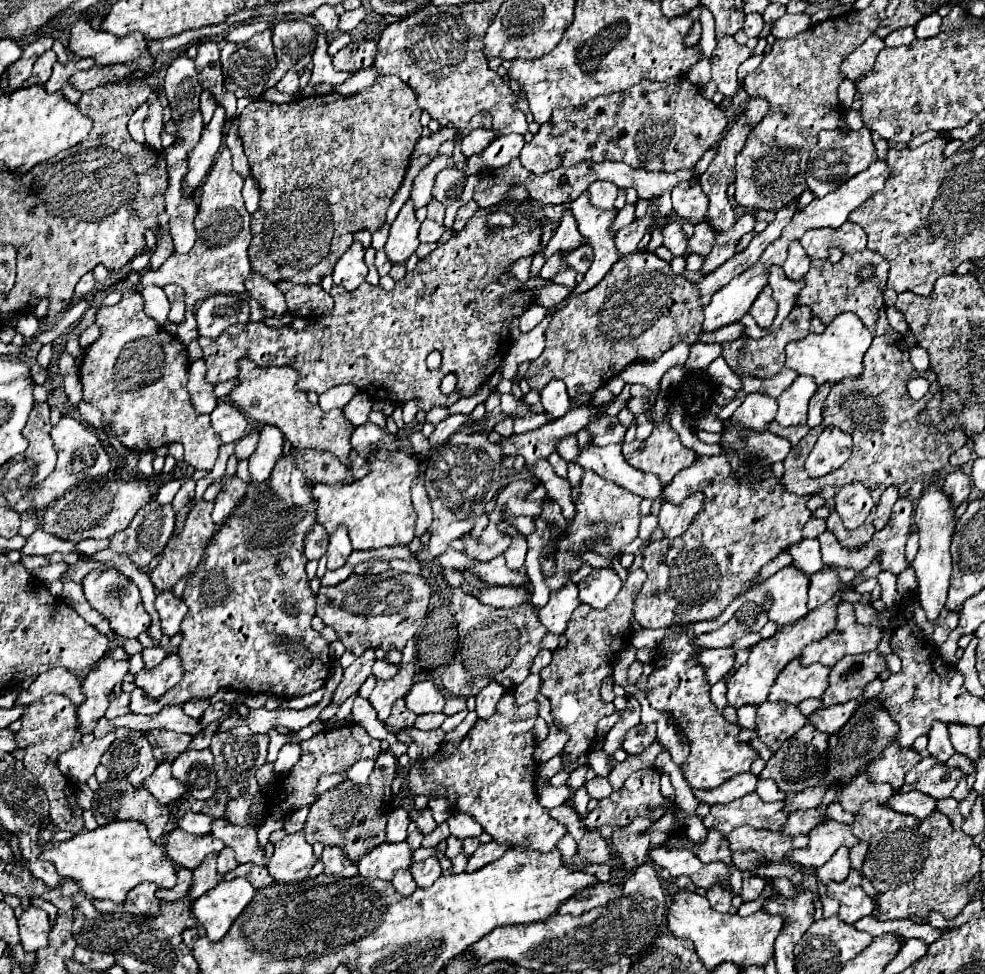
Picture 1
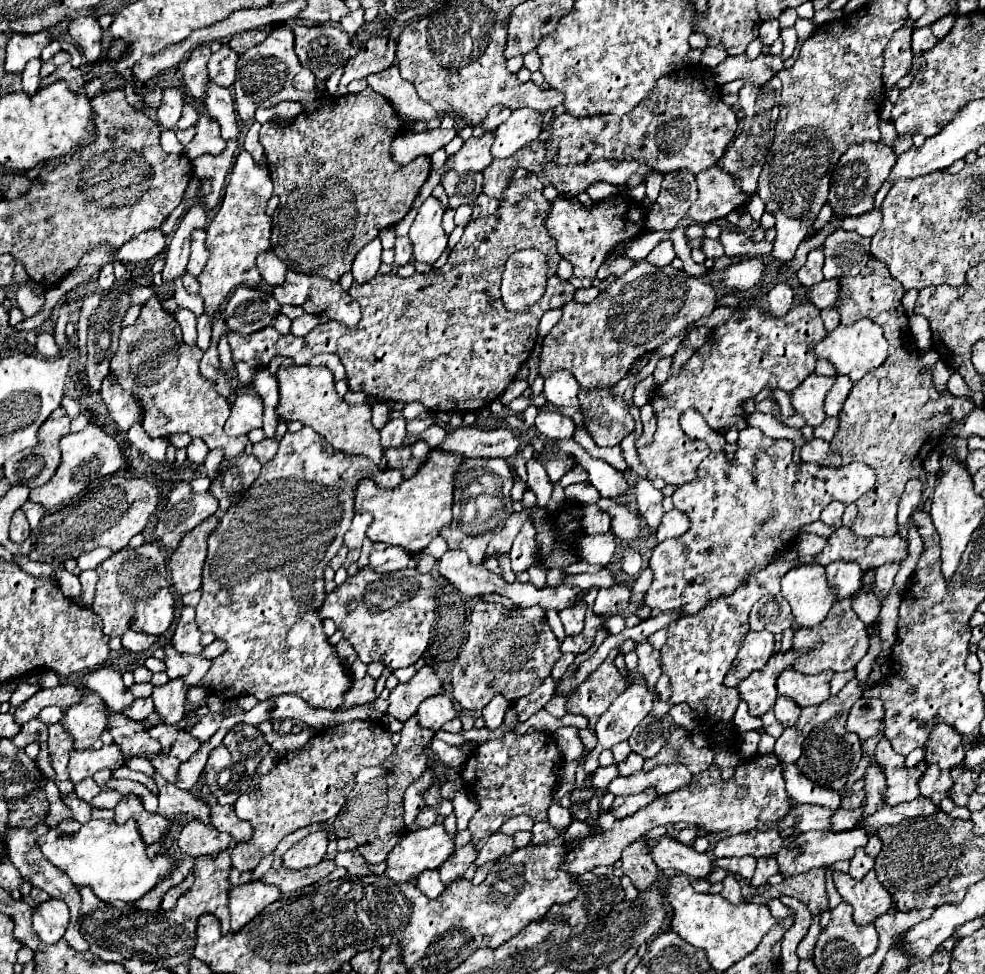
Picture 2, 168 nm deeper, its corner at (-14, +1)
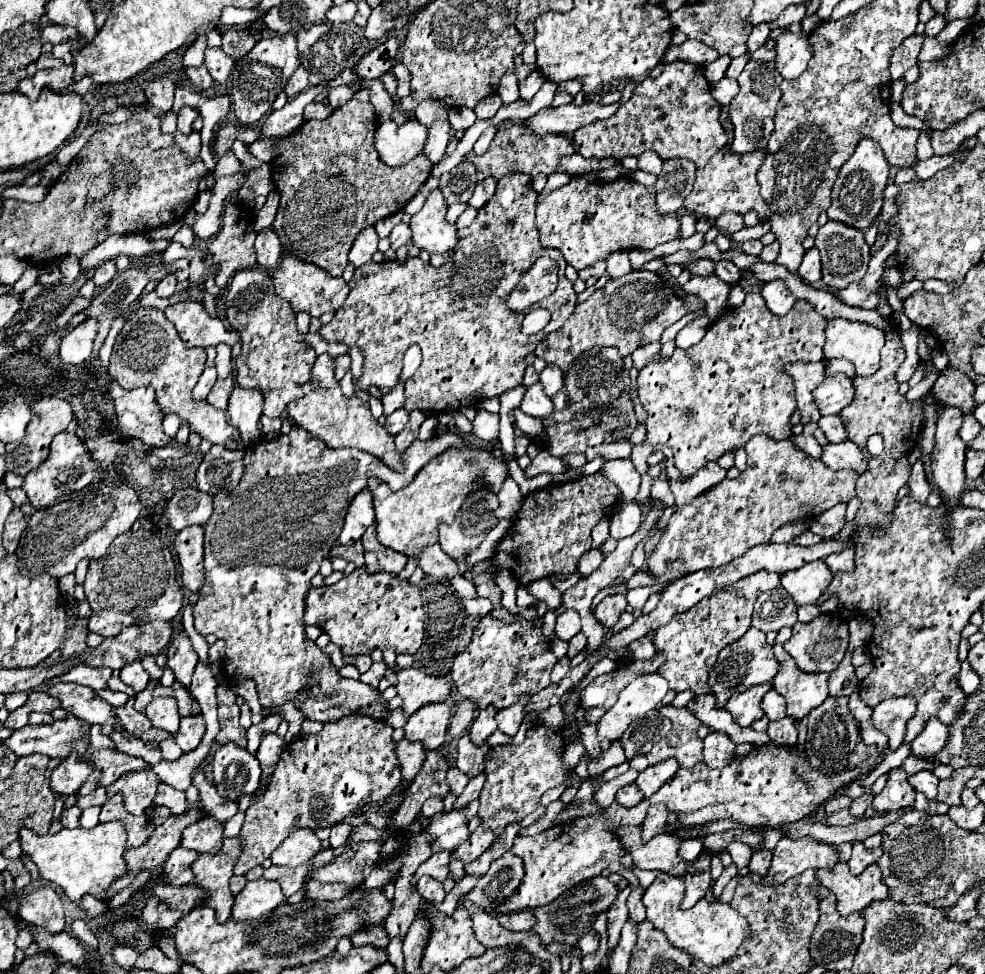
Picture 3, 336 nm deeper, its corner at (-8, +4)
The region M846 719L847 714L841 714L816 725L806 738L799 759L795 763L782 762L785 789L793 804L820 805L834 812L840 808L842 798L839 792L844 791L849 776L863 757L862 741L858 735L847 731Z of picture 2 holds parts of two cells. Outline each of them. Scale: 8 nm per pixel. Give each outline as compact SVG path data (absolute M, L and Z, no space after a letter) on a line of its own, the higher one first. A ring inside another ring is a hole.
M841 714L830 721L816 725L810 731L808 738L803 744L802 753L795 762L799 773L818 785L833 789L833 791L844 791L849 776L863 757L862 741L855 733L850 733L846 729L847 714Z
M782 762L783 780L789 800L793 804L814 804L827 809L840 808L842 798L838 791L809 781L797 770L795 763Z

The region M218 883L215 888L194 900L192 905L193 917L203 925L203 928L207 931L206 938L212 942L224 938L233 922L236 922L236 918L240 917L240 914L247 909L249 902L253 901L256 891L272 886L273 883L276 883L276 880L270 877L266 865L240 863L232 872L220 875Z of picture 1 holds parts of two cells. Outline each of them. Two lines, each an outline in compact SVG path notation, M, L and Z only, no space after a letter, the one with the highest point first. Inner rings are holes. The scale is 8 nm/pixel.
M240 863L235 870L225 875L220 875L220 879L226 881L234 880L234 878L242 877L247 879L256 891L268 888L276 883L273 877L270 877L266 865L255 865L252 863Z
M242 877L226 881L220 879L217 886L193 901L192 915L207 931L206 938L217 942L228 933L233 922L253 901L256 889Z

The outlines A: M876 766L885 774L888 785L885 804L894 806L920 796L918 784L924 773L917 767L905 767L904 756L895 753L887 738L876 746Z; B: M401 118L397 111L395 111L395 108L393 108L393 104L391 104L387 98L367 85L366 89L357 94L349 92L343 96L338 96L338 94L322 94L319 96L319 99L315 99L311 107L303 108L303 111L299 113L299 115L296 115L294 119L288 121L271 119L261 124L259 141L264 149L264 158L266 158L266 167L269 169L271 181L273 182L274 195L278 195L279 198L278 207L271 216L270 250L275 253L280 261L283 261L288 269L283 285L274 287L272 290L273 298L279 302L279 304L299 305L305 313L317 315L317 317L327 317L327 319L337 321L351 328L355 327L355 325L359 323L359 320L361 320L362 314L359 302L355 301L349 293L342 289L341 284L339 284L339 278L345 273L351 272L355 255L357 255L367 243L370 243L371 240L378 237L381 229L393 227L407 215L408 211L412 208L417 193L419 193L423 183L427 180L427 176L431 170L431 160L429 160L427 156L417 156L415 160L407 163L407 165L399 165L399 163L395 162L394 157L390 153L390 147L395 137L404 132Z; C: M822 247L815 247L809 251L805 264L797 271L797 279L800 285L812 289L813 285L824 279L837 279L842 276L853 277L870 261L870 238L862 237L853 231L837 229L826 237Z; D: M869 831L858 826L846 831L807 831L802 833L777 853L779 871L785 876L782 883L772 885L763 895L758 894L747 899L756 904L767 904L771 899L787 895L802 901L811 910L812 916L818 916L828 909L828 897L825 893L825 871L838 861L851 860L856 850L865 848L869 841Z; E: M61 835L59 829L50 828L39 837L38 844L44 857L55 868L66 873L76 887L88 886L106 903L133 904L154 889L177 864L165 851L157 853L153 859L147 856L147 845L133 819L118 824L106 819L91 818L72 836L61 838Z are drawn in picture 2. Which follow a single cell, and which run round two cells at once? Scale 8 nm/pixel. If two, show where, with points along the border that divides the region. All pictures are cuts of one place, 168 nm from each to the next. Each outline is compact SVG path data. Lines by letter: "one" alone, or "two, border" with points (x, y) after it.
A: one
B: two, border (288, 270), (315, 274), (338, 282)
C: two, border (822, 247), (823, 266), (821, 271), (824, 278)
D: two, border (826, 868), (809, 868), (806, 871), (785, 877)
E: one

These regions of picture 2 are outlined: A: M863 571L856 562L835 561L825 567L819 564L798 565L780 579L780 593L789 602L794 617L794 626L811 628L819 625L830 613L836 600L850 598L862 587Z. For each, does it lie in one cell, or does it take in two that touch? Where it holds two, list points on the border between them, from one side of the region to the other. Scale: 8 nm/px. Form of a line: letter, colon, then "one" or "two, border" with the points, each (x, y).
A: two, border (825, 567), (826, 582), (836, 599)

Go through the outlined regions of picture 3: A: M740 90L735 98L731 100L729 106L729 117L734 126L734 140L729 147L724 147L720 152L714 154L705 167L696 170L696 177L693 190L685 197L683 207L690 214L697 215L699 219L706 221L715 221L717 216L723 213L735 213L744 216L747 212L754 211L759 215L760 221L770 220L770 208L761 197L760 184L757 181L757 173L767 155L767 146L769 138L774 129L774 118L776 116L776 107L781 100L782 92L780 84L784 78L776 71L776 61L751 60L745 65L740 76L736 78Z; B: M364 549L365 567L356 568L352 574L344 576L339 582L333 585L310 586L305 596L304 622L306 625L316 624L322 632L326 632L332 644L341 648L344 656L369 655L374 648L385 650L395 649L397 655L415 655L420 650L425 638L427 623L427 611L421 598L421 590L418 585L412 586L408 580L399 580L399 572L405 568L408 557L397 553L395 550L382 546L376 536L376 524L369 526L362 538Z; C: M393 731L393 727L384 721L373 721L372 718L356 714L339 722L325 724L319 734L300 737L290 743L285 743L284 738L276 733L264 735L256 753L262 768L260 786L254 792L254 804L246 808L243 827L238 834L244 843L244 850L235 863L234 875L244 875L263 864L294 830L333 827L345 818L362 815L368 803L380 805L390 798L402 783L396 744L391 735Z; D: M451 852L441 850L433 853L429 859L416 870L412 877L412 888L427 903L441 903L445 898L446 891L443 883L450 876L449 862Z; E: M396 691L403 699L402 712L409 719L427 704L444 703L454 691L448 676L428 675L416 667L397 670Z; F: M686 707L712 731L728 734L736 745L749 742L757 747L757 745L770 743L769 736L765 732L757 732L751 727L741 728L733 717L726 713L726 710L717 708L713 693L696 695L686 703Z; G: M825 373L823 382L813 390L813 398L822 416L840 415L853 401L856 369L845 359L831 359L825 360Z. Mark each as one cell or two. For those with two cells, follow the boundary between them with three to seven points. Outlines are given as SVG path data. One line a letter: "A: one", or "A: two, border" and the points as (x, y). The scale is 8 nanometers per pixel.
A: two, border (729, 149), (735, 153), (746, 153), (753, 149), (765, 149)
B: two, border (363, 567), (370, 573), (387, 572), (397, 576)
C: two, border (286, 743), (281, 750), (265, 791), (254, 801)
D: two, border (442, 883), (426, 874), (417, 881), (415, 888)
E: one
F: one
G: two, border (826, 375), (841, 371), (852, 381)

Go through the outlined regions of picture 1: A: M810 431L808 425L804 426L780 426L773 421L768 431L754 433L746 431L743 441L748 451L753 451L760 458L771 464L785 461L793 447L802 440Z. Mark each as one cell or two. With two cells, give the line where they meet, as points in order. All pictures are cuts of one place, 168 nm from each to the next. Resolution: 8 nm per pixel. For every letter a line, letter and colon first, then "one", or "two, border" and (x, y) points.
A: two, border (768, 431), (786, 437), (793, 446)

